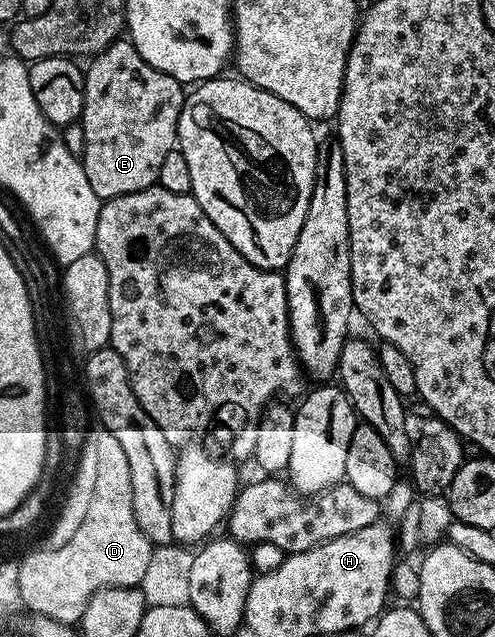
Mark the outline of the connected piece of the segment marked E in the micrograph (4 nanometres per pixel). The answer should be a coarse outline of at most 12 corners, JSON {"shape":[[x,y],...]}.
{"shape":[[115,40],[84,73],[100,201],[153,187],[185,89]]}

